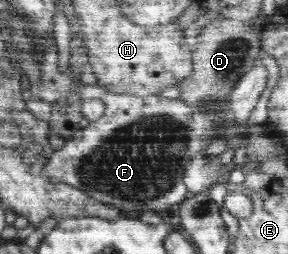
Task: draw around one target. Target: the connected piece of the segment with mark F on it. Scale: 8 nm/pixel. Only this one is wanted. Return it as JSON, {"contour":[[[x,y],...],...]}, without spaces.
{"contour":[[[259,57],[254,60],[253,66],[242,76],[234,87],[233,102],[229,102],[229,96],[222,105],[213,106],[211,109],[191,108],[181,99],[168,99],[159,95],[133,95],[127,93],[113,93],[103,89],[99,85],[76,84],[68,73],[59,72],[57,64],[43,64],[40,66],[40,85],[38,86],[38,98],[56,99],[59,96],[67,96],[77,93],[81,100],[100,98],[106,106],[105,112],[95,121],[90,122],[85,128],[79,127],[72,132],[72,137],[66,139],[66,143],[60,150],[54,151],[43,166],[43,177],[57,179],[70,184],[78,190],[86,192],[91,198],[99,202],[107,202],[108,205],[117,207],[123,213],[139,216],[147,210],[169,210],[173,204],[181,204],[189,197],[189,192],[184,186],[183,173],[188,165],[189,158],[199,153],[207,146],[212,134],[211,120],[219,122],[223,117],[233,117],[242,121],[246,119],[263,90],[267,86],[269,78],[267,69]]]}

